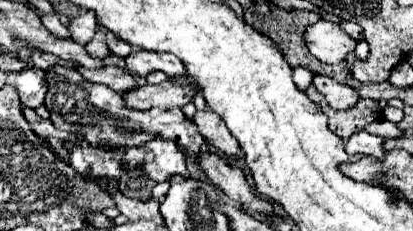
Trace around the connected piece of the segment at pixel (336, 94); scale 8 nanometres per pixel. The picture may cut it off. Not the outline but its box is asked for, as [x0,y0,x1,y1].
[314,75,360,109]

